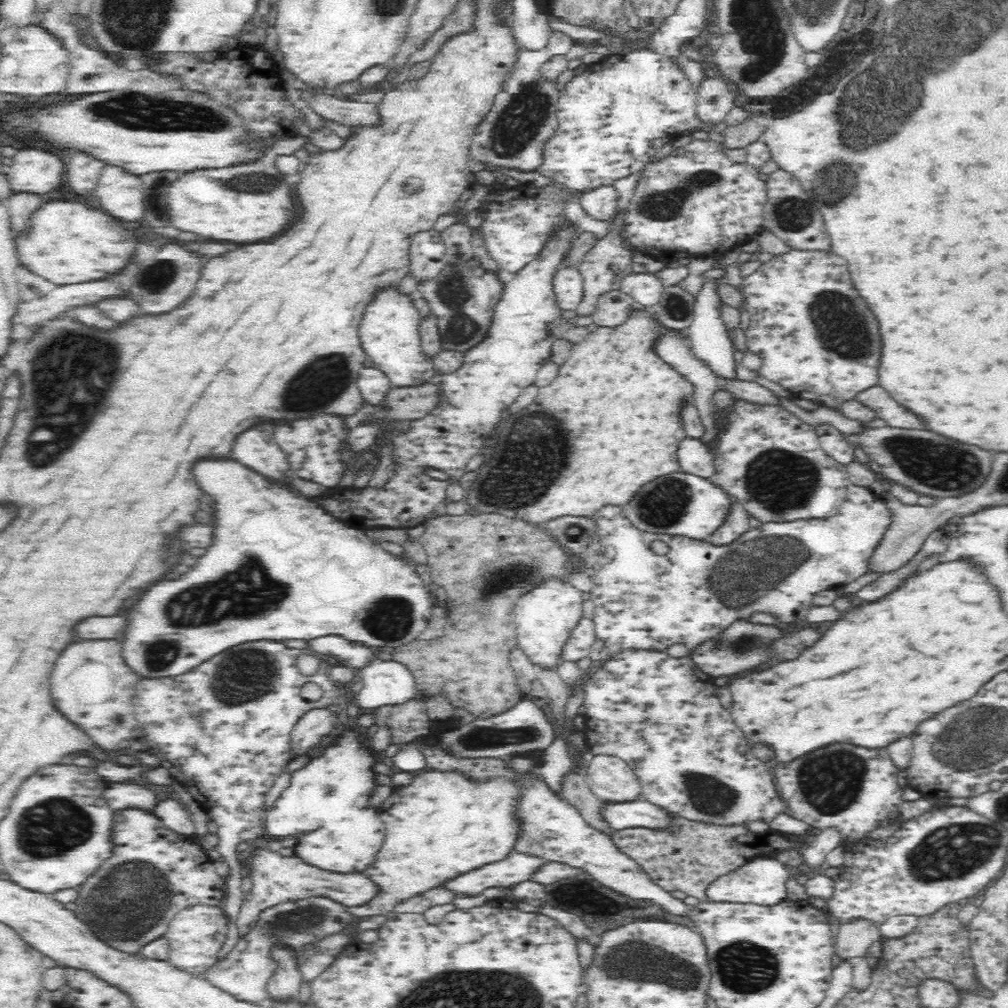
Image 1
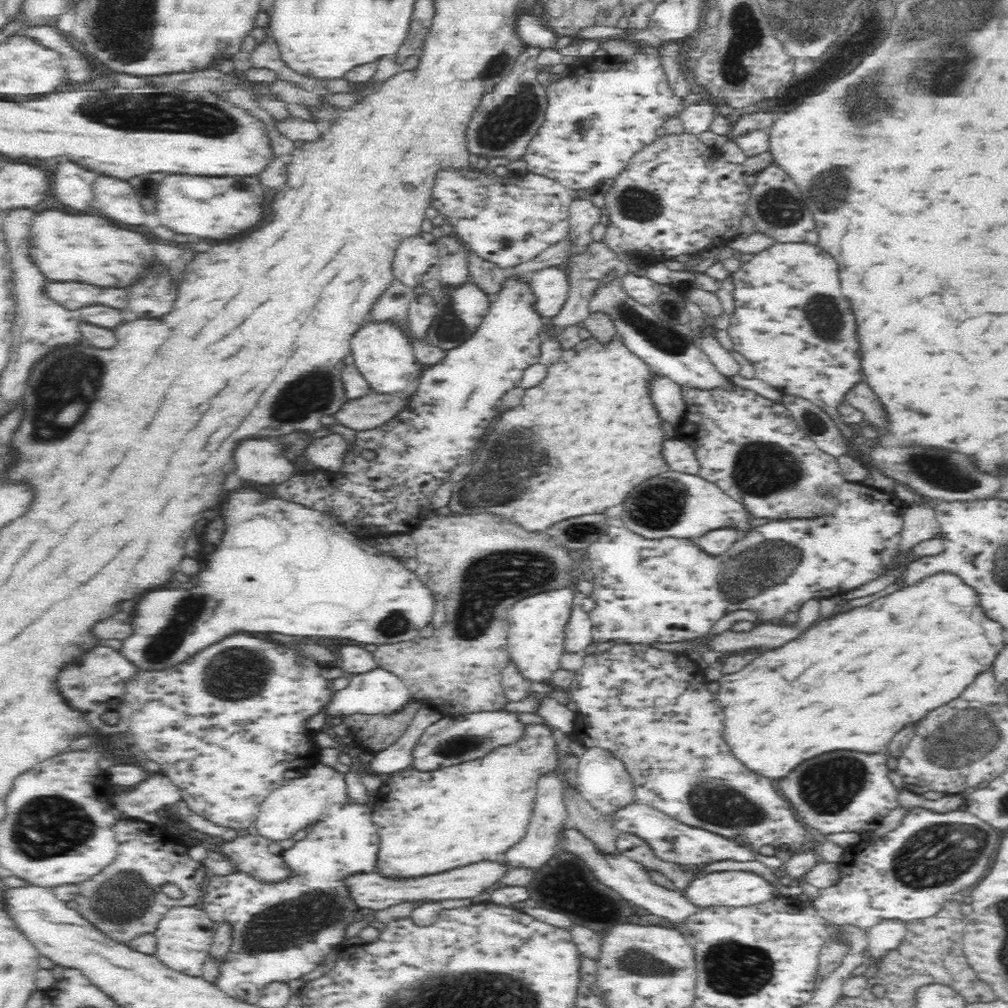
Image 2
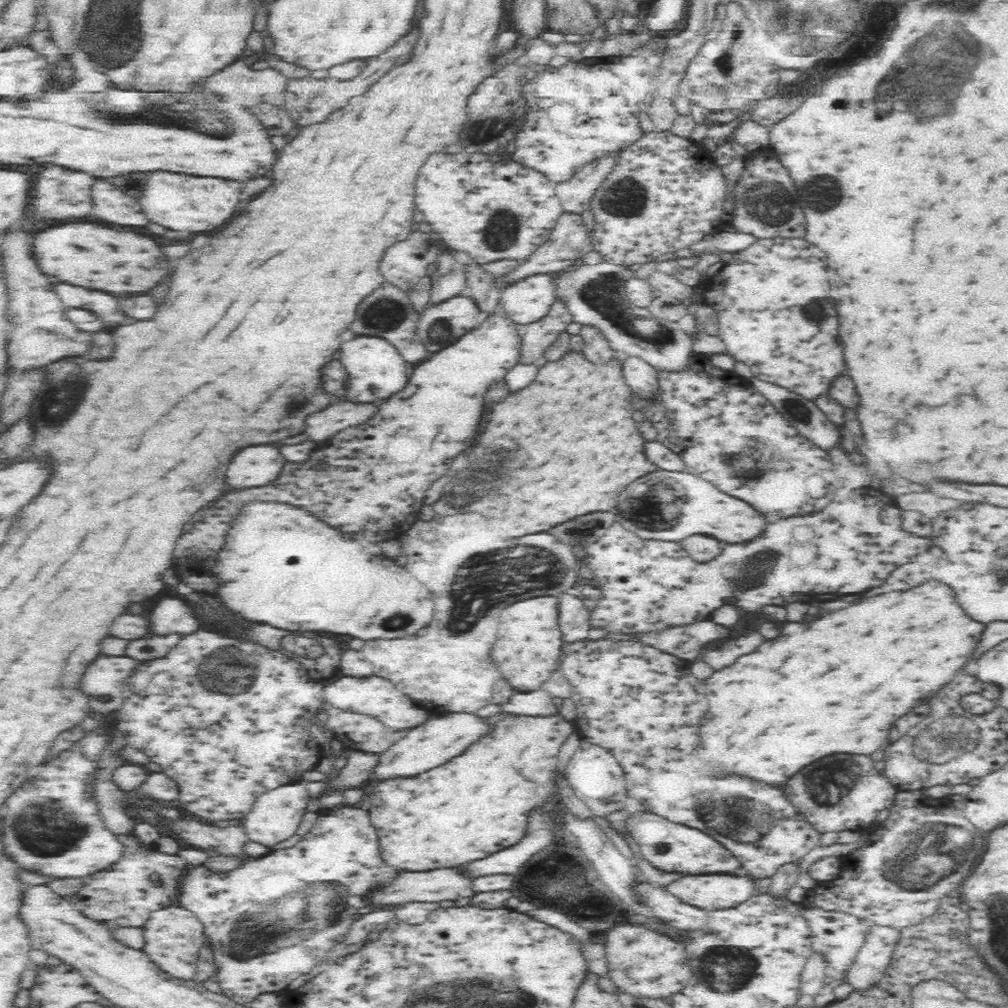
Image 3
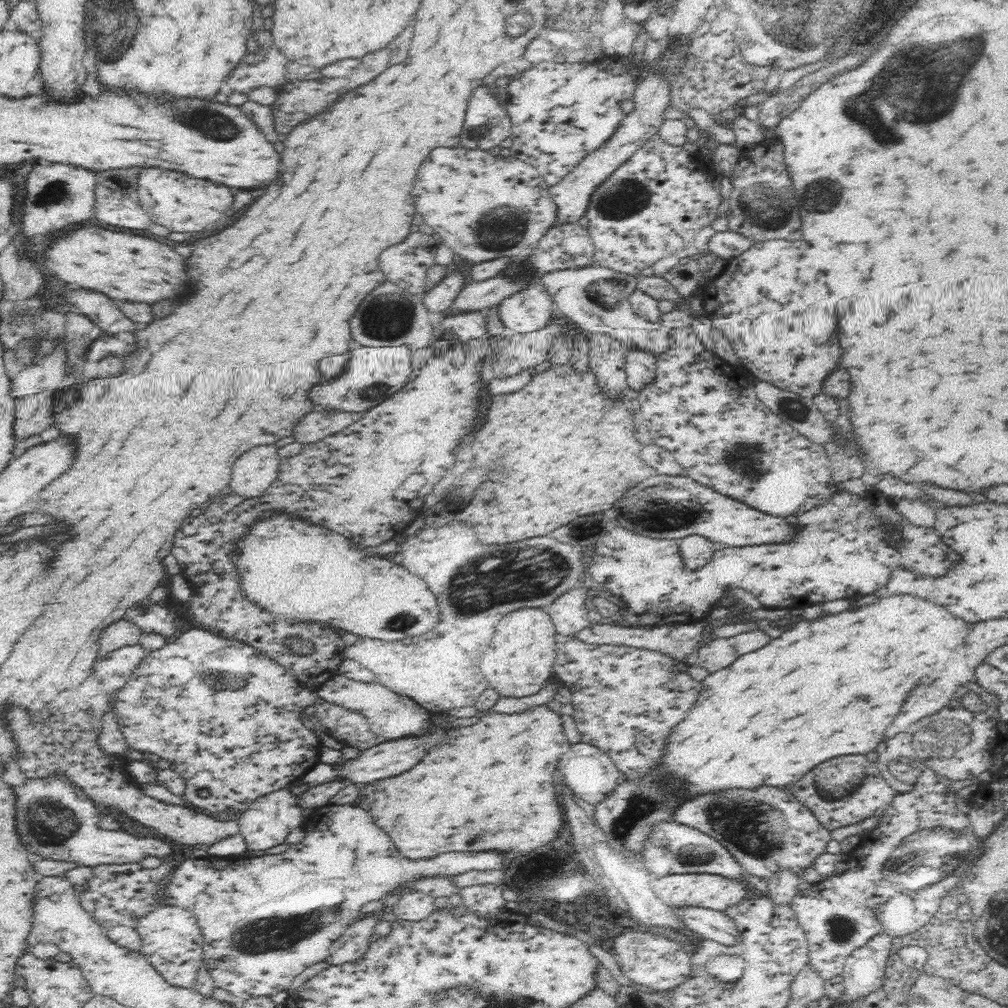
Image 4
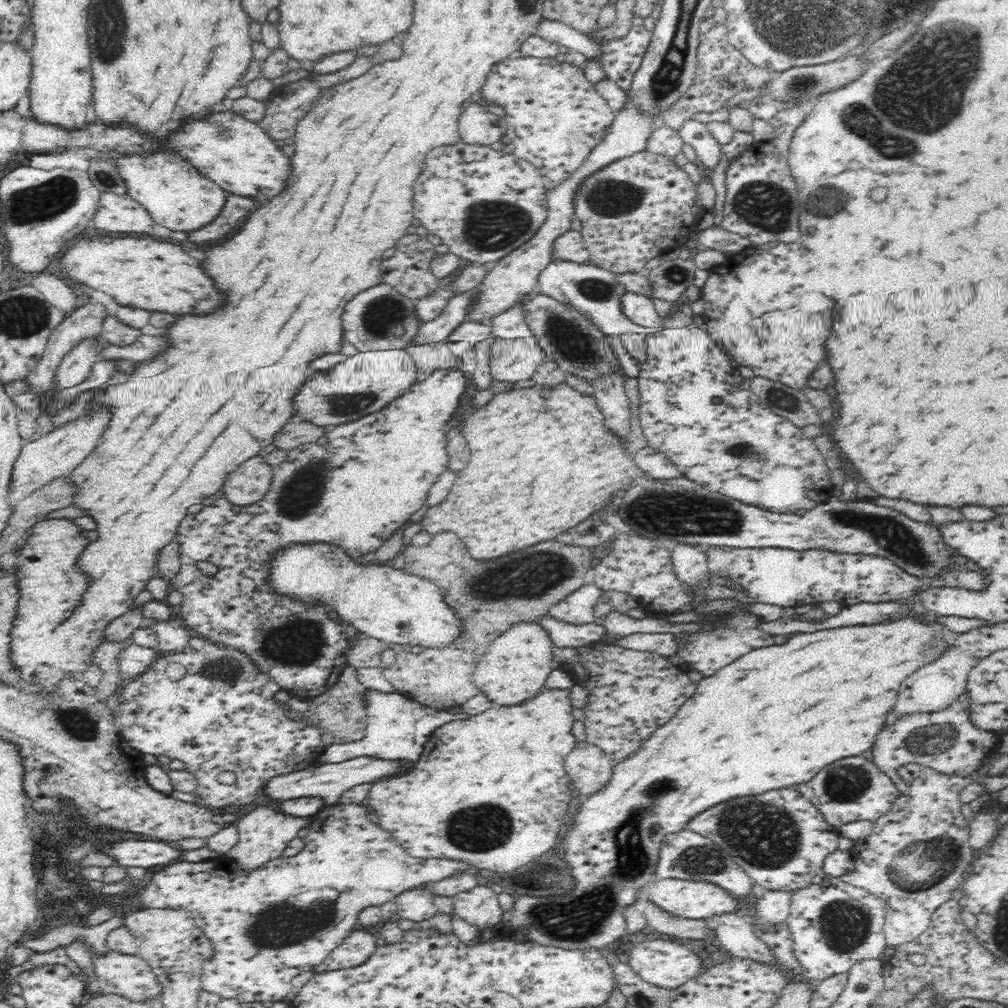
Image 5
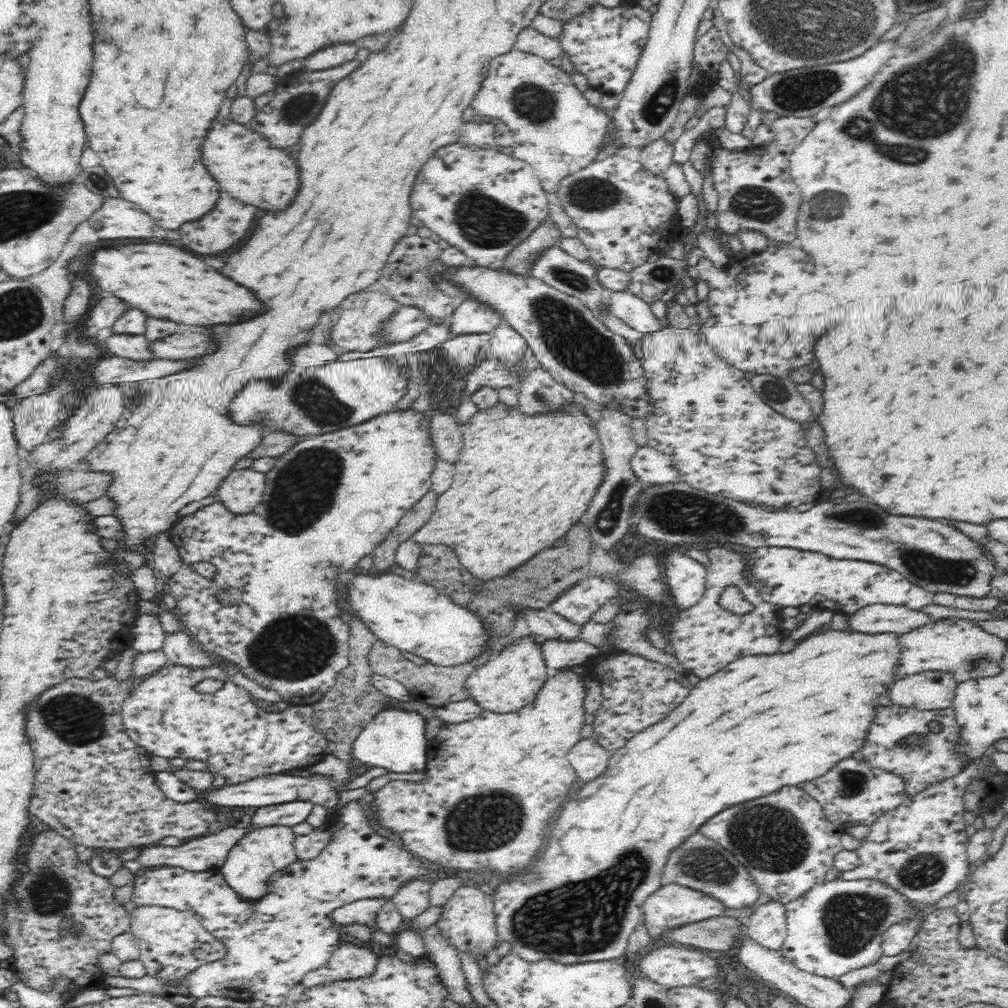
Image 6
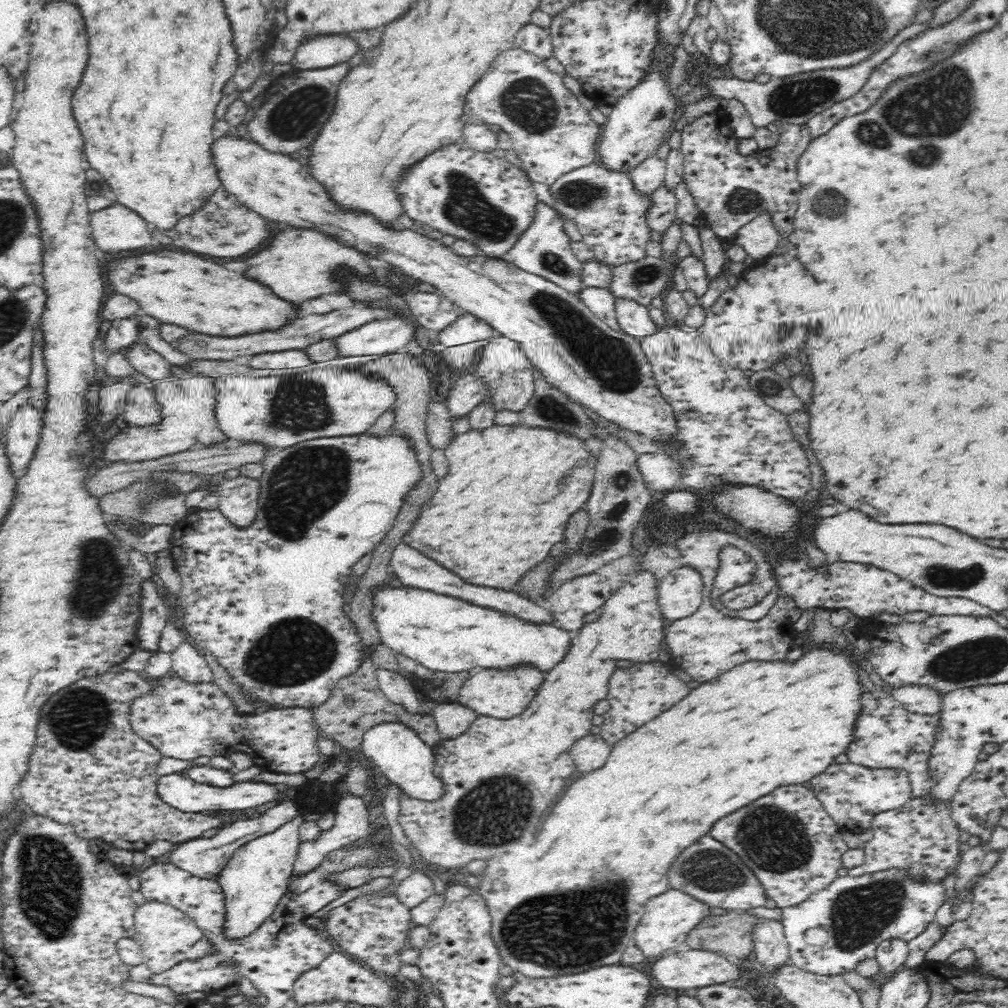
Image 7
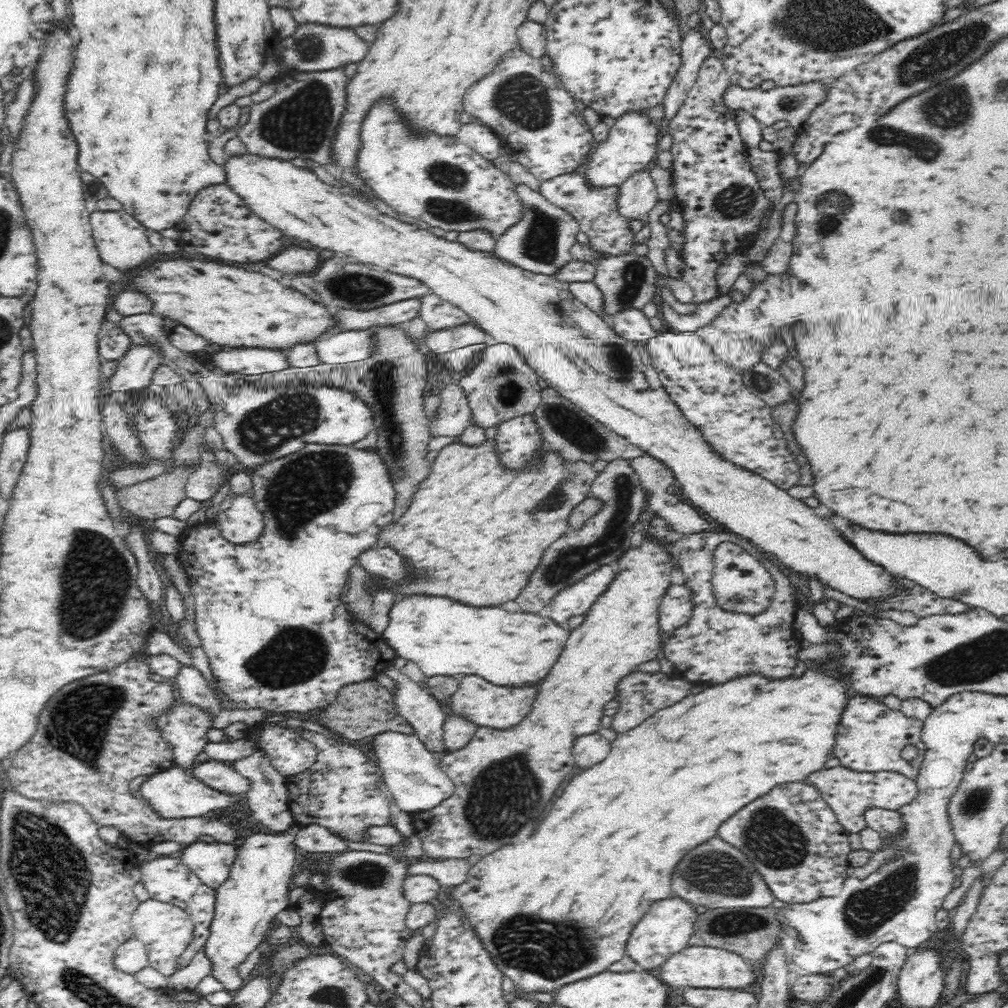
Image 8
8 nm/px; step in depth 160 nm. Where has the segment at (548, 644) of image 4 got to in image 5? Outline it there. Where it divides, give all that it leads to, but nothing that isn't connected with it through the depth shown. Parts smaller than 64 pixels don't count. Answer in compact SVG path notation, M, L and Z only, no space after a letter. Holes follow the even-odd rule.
M538 618L526 622L514 622L492 641L482 654L473 674L474 685L490 698L496 706L514 706L536 697L542 692L546 679L556 668L553 644L548 631Z

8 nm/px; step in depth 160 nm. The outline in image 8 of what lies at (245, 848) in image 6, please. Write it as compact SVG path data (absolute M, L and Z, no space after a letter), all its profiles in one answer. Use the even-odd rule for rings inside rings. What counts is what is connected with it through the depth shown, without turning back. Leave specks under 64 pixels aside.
M292 822L288 830L255 833L244 838L235 854L229 878L216 889L215 913L205 955L213 964L211 976L217 978L229 993L235 993L244 983L236 973L236 966L262 942L267 926L276 914L289 908L290 880L296 866L296 854L301 852L295 846L300 828Z

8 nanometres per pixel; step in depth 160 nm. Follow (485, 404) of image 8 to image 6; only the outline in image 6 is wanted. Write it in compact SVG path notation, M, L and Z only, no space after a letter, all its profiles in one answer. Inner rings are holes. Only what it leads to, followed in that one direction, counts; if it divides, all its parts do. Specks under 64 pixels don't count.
M506 321L491 330L490 334L491 350L489 354L501 360L508 370L514 370L514 366L522 360L526 352L526 339Z

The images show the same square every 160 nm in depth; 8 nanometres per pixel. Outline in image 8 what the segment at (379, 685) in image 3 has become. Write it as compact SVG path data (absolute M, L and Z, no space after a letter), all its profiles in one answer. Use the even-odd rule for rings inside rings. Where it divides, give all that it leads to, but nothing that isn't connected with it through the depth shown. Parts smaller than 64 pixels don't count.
M387 731L373 736L371 751L378 758L377 767L382 783L389 796L396 801L399 809L412 817L433 809L455 792L455 785L446 776L434 756L416 734Z

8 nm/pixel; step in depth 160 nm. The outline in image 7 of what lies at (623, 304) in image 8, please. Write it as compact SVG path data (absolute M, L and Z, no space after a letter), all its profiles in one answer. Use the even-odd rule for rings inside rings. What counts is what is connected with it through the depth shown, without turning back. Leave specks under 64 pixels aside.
M645 256L636 262L611 267L613 281L609 290L614 297L629 298L649 307L656 296L672 286L672 270L666 260Z

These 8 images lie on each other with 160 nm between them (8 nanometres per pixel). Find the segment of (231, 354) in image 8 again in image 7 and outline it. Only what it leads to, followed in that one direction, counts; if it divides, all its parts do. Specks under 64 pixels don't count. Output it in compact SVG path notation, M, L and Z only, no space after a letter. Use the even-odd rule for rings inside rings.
M298 349L253 355L249 365L252 368L271 373L272 371L281 372L288 368L305 367L312 363L314 362L305 349Z

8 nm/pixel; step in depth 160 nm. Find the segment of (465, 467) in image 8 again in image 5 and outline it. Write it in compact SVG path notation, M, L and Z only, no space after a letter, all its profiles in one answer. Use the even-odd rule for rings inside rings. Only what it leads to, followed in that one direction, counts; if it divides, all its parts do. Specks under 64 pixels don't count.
M566 382L554 386L554 388L548 388L548 386L532 386L523 387L514 390L510 390L505 393L498 393L494 395L484 406L476 409L474 414L470 413L470 416L466 418L464 426L462 426L462 434L464 438L468 440L468 446L470 446L470 452L472 458L468 462L468 466L464 470L458 472L458 478L450 490L450 494L446 496L446 500L438 506L430 507L424 518L417 525L417 529L414 535L411 537L429 538L434 534L440 534L442 532L456 532L464 542L466 542L466 548L470 552L472 558L476 560L492 560L492 558L501 558L503 555L510 554L510 552L516 552L516 550L522 550L526 546L532 546L532 544L538 544L538 542L544 542L544 540L554 540L555 536L558 536L560 532L568 530L573 526L578 526L580 522L591 518L594 514L598 513L598 510L602 510L604 506L611 500L610 496L606 494L614 494L618 490L618 480L622 482L624 478L630 482L630 474L636 472L639 468L634 468L637 464L633 460L633 452L638 441L628 441L628 439L618 438L617 434L614 434L612 430L608 430L604 426L604 416L602 412L598 410L596 402L592 396L588 394L580 394L578 390L570 388Z

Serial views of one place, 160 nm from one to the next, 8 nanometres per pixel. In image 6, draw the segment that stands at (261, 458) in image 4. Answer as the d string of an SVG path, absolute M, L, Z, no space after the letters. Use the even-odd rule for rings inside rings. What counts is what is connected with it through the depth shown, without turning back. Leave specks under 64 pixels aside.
M251 466L234 469L218 487L215 493L216 500L222 501L224 506L233 513L244 514L251 512L263 501L266 481L266 473L258 472Z

